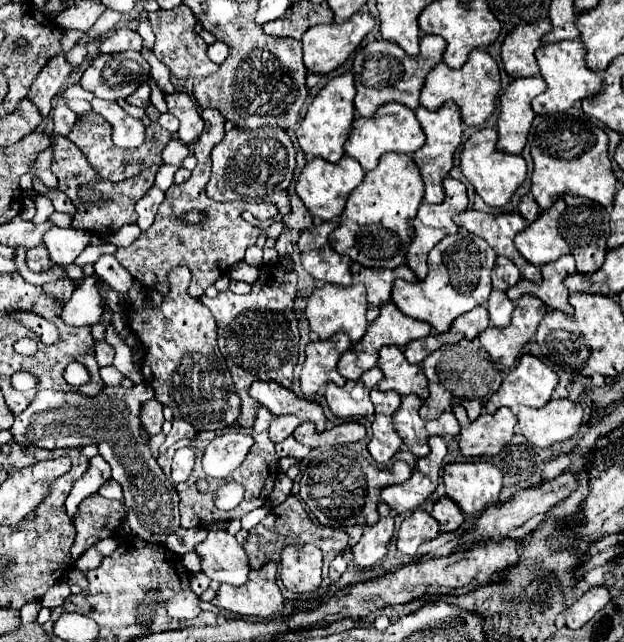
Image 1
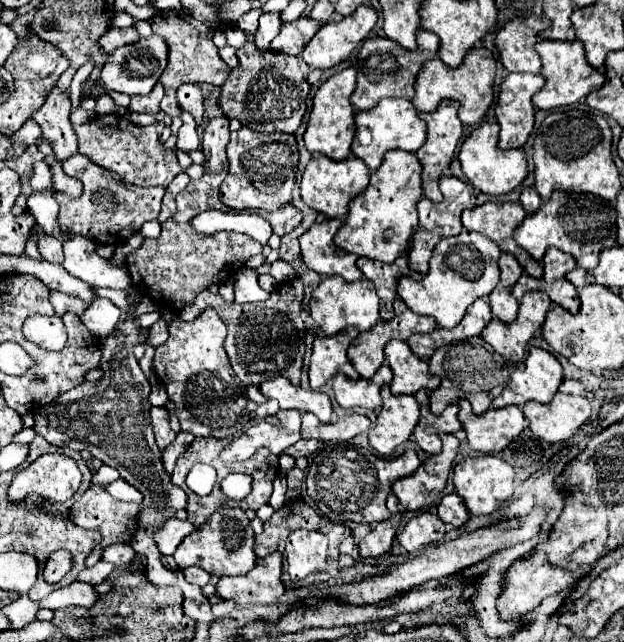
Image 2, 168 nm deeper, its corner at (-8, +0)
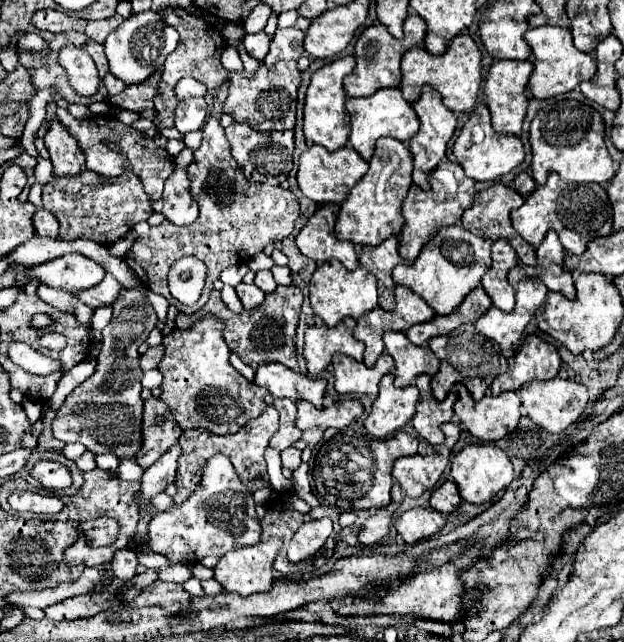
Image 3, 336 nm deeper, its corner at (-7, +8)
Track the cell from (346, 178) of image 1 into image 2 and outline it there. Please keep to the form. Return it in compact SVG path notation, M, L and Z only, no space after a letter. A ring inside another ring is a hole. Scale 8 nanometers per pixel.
M314 155L302 173L300 181L302 201L320 213L326 213L326 217L330 219L332 217L342 219L344 215L348 215L350 201L368 187L368 179L370 179L370 169L364 165L364 161L360 161L354 155L350 155L344 161L332 161L326 155Z

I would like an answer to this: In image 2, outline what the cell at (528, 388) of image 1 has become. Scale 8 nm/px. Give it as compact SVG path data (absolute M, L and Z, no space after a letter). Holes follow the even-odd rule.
M538 347L528 349L528 357L516 367L506 389L492 401L492 407L524 405L530 399L540 403L552 401L562 383L560 361Z

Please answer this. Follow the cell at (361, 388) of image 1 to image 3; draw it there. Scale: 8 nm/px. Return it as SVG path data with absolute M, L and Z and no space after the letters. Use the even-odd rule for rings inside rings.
M383 353L375 367L365 367L365 363L359 363L345 355L333 357L333 375L335 375L335 389L339 395L373 395L377 397L377 385L379 379L385 373L393 371L393 357Z

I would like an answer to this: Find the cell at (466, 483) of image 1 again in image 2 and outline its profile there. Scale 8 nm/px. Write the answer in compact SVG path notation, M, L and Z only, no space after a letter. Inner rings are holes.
M494 455L470 457L454 467L454 487L456 493L464 499L470 513L490 515L510 501L514 491L514 469L504 459Z

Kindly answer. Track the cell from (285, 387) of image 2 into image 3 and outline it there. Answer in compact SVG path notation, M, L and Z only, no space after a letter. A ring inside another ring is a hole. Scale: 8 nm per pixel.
M281 363L261 365L255 373L255 385L267 387L273 397L287 397L293 401L305 399L317 409L323 407L323 395L327 387L325 379L309 379Z

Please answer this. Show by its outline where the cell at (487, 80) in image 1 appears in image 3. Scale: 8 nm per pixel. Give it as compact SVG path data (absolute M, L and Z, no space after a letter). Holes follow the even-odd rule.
M469 33L457 35L451 43L445 55L431 55L427 53L427 49L423 47L413 47L409 49L403 59L401 59L401 91L403 97L413 103L419 99L421 87L423 85L431 85L433 89L437 89L443 95L443 103L453 111L453 113L465 113L471 111L477 103L479 97L479 89L481 89L481 49L477 47L477 43L473 41L473 37Z

